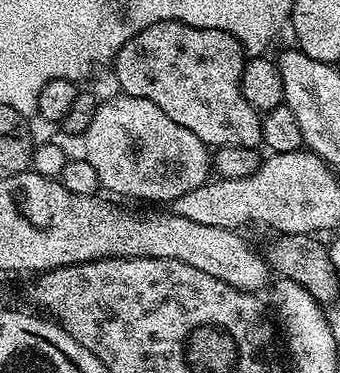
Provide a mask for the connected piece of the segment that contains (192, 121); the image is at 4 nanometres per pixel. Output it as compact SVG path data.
M160 21L139 31L130 41L123 43L111 69L117 72L120 92L128 97L142 97L155 103L175 123L187 127L204 145L230 145L233 149L253 149L262 144L261 117L257 106L245 98L241 77L247 73L247 56L242 42L216 29L197 29L181 21Z

